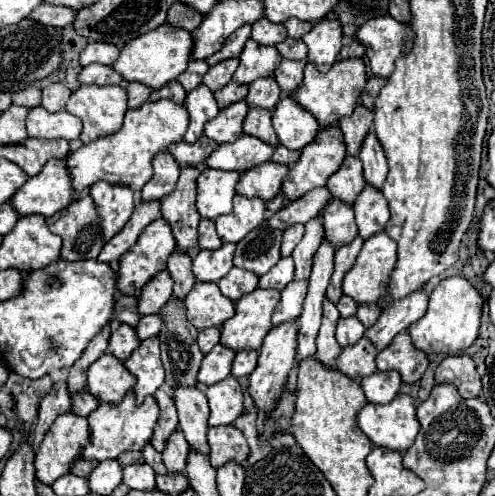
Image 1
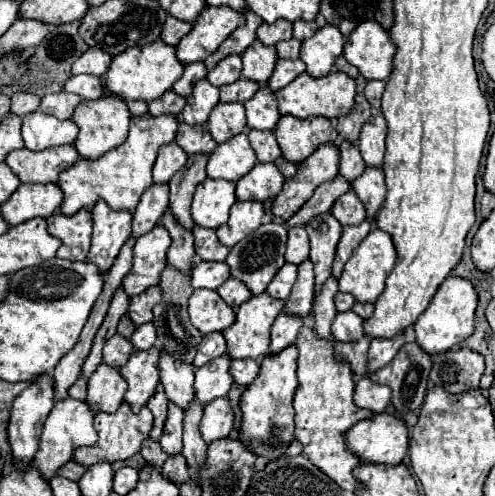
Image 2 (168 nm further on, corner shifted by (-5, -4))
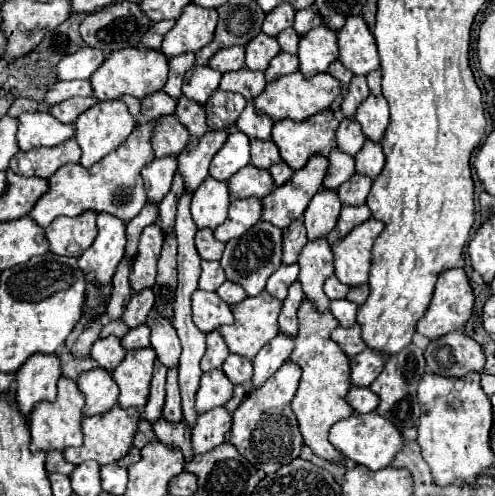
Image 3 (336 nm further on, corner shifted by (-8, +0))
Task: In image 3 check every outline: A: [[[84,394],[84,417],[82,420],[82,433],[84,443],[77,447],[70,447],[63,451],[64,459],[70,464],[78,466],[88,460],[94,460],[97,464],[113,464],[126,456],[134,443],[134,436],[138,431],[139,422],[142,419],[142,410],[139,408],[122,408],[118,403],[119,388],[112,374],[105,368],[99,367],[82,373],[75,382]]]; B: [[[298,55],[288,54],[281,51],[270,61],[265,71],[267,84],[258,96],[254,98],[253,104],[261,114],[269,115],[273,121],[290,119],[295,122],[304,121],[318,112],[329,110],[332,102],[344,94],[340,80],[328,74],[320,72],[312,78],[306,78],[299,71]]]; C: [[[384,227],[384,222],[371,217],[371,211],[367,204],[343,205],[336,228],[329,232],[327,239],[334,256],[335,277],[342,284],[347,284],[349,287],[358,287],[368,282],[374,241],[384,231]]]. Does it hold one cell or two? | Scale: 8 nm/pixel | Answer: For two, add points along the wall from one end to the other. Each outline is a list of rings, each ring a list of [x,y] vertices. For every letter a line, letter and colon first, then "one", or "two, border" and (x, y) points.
A: two, border (117, 403), (107, 411), (85, 417)
B: two, border (298, 71), (280, 75), (267, 82)
C: two, border (371, 217), (357, 224), (345, 236), (331, 245)

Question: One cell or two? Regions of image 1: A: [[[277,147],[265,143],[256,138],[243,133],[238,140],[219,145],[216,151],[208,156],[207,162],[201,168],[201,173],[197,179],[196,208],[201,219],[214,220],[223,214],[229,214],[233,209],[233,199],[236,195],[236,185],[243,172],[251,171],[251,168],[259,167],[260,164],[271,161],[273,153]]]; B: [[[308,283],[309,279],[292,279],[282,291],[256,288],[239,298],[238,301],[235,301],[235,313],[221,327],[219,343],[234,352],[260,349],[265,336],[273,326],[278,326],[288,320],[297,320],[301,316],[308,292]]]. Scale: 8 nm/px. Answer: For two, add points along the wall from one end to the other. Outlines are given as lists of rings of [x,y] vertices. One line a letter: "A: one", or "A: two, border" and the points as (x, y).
A: two, border (204, 166), (235, 170), (240, 173)
B: two, border (281, 291), (278, 303), (271, 316), (271, 323), (273, 325)

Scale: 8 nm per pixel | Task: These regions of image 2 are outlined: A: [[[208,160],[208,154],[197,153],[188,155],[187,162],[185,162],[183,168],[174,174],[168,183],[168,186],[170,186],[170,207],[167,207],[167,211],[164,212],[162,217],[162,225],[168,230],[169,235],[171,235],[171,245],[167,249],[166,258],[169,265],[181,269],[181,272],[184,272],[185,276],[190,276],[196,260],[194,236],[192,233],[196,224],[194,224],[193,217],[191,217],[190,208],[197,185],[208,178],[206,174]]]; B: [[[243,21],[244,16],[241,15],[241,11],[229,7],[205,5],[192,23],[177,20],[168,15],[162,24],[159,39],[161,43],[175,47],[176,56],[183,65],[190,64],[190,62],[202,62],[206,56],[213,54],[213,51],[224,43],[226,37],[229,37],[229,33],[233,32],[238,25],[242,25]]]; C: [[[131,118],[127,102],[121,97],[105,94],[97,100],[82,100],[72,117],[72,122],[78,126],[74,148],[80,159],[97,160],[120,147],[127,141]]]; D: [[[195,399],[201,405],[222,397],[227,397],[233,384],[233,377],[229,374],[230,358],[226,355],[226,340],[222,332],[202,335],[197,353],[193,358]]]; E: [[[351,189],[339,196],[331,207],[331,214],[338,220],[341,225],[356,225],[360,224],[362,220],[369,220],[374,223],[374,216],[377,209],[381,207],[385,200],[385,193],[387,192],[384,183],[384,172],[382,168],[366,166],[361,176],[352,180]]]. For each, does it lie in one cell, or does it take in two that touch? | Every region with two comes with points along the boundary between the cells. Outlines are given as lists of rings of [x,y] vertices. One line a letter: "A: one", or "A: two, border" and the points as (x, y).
A: two, border (170, 207), (174, 217), (191, 231)
B: two, border (192, 23), (189, 30), (180, 38), (175, 46)
C: one
D: two, border (225, 355), (219, 355), (195, 368)
E: two, border (351, 189), (361, 200), (366, 212), (366, 218)

